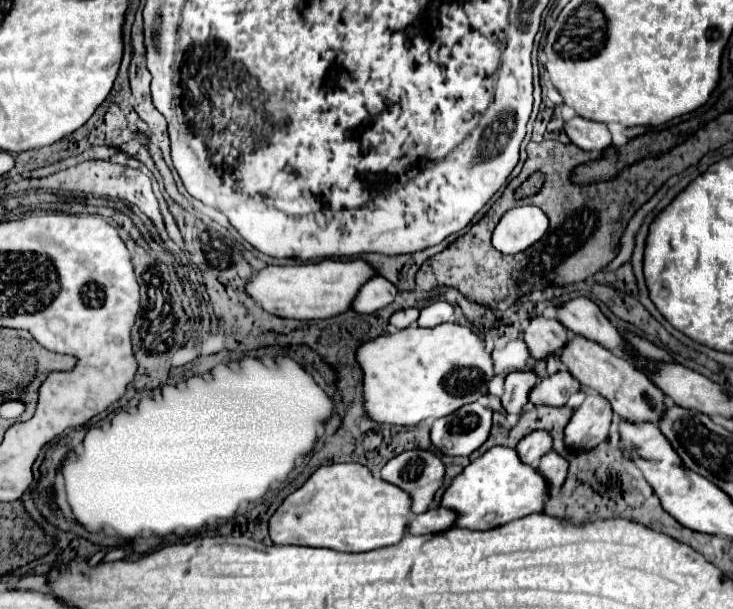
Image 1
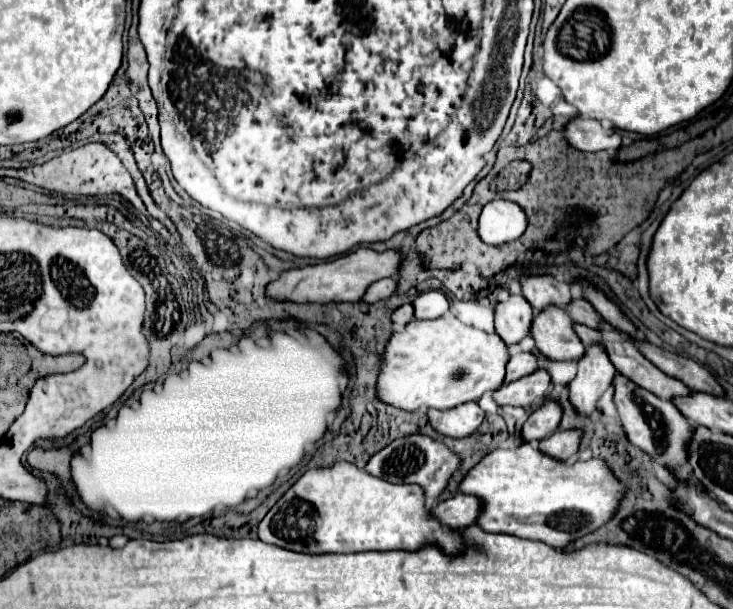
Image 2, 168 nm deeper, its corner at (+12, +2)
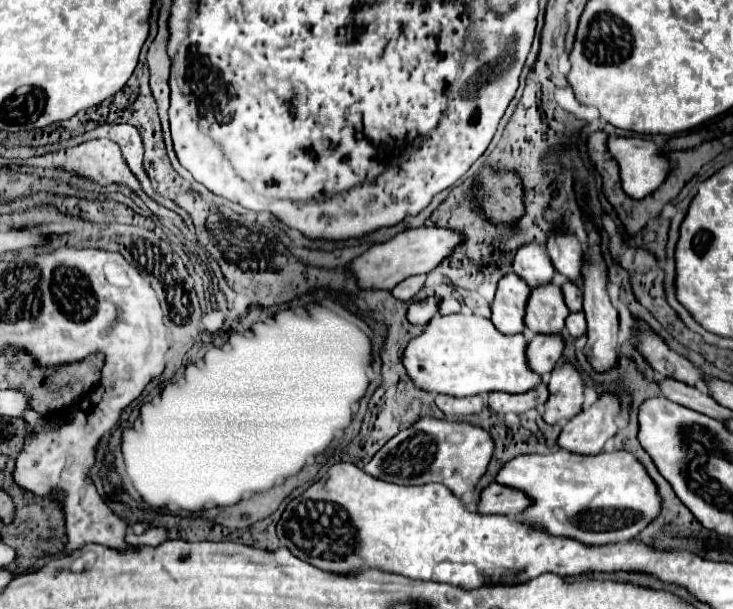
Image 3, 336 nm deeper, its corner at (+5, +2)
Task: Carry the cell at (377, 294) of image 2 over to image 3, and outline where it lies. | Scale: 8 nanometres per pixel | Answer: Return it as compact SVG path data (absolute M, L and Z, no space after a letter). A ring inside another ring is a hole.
M415 275L415 277L409 277L405 281L401 281L397 287L391 289L391 295L399 301L409 301L425 283L425 275Z

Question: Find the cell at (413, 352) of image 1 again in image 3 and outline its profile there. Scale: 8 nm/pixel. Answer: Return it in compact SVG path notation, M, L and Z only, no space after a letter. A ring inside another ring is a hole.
M453 313L439 317L435 315L425 327L423 333L413 337L403 351L403 367L411 379L411 383L425 393L449 395L449 397L471 397L479 393L505 391L505 393L525 393L535 387L541 377L529 371L525 363L525 337L519 335L503 335L495 329L491 319L483 319L477 315Z

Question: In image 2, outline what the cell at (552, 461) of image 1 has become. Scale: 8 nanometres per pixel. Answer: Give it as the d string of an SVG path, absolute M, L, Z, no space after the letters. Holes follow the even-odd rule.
M558 429L552 435L548 435L546 439L542 439L538 443L538 449L546 455L556 457L558 461L566 461L568 457L572 457L582 441L582 431L580 429Z

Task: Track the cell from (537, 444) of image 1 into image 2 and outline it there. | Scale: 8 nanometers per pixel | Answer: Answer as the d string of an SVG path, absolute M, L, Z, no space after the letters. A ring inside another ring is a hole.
M556 399L544 401L540 405L540 409L536 409L524 423L522 427L522 435L528 443L532 441L540 441L548 435L552 435L562 419L562 405Z

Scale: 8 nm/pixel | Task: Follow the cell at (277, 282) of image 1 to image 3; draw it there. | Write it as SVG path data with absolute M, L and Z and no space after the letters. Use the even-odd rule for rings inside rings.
M419 227L419 229L407 229L403 233L397 233L391 241L371 245L365 253L361 253L357 259L351 261L347 267L349 273L357 279L359 289L391 289L403 279L417 275L417 273L429 273L433 271L453 249L461 243L461 235L451 229L441 227Z

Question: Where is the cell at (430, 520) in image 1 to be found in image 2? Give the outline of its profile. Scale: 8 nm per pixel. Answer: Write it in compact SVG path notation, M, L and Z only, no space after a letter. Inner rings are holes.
M458 493L456 497L438 503L432 509L432 515L448 527L470 527L476 525L480 511L482 511L482 503L478 497Z

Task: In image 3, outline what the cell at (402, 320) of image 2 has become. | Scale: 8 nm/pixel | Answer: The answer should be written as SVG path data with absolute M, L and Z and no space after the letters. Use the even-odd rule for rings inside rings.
M429 297L429 299L423 299L423 301L413 301L407 309L407 321L413 323L413 325L427 325L427 319L431 319L437 311L437 299Z

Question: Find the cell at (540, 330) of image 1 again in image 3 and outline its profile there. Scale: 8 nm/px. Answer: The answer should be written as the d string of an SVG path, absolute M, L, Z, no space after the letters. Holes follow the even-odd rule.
M507 273L499 281L499 289L491 305L491 311L493 311L491 321L503 335L523 333L525 329L523 319L525 319L529 295L531 295L531 289L515 273Z

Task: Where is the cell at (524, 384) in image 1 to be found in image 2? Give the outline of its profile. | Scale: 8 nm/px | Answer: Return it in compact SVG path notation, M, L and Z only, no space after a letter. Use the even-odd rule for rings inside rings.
M522 351L522 353L516 353L514 357L510 357L508 365L506 365L506 381L504 385L524 377L524 375L530 375L538 369L538 359L532 351Z

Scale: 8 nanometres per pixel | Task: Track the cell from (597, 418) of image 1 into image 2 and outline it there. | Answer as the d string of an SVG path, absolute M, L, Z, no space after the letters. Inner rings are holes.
M588 345L586 355L578 359L578 375L568 385L570 401L582 415L592 415L596 411L596 401L612 385L616 367L612 365L606 349L602 345Z

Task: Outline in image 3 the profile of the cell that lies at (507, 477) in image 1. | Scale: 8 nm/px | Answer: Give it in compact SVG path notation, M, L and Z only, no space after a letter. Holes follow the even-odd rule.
M565 449L547 455L517 455L495 475L495 483L523 491L533 503L517 521L545 529L553 537L569 537L583 545L625 543L659 513L661 499L643 465L627 451L575 455Z

